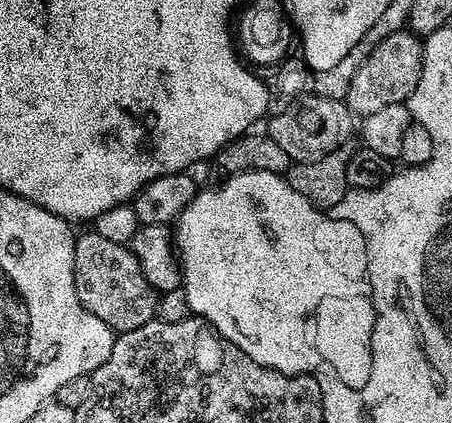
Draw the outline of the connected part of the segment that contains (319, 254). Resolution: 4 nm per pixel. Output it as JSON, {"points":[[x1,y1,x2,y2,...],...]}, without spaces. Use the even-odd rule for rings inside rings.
{"points":[[240,172,234,176,224,177,218,188,205,188,198,196,189,200,185,209,175,216,175,227,171,232,171,240,175,245,175,256,181,259,181,280,185,283,185,300,189,303,188,311,192,315,207,321,224,340,230,340,247,358,255,358,263,366,271,370,279,370,288,376,313,374,316,368,334,368,341,372,349,364,353,352,364,349,371,342,371,334,375,326,375,310,373,309,373,291,367,275,367,250,363,234,352,228,328,230,329,216,326,211,316,208,299,190,290,186,285,176,274,172]]}

